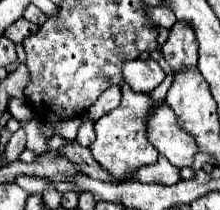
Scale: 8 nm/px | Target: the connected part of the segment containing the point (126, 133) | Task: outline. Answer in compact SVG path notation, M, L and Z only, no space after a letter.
M125 84L121 104L95 122L97 140L89 148L93 152L93 158L107 172L111 172L111 176L115 176L119 182L127 180L133 170L137 170L141 166L147 166L147 164L153 164L157 160L159 152L155 152L153 144L147 140L147 116L159 104L163 104L163 102L155 102L149 94L131 92L131 88L127 88L127 84Z

